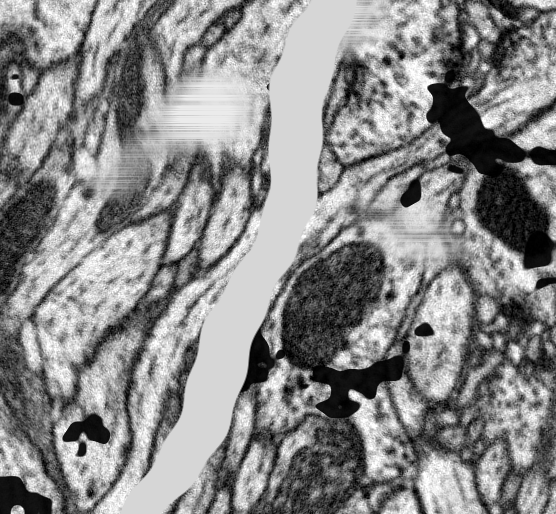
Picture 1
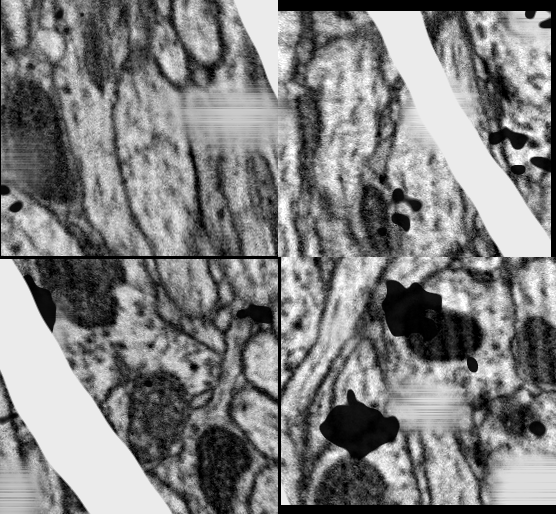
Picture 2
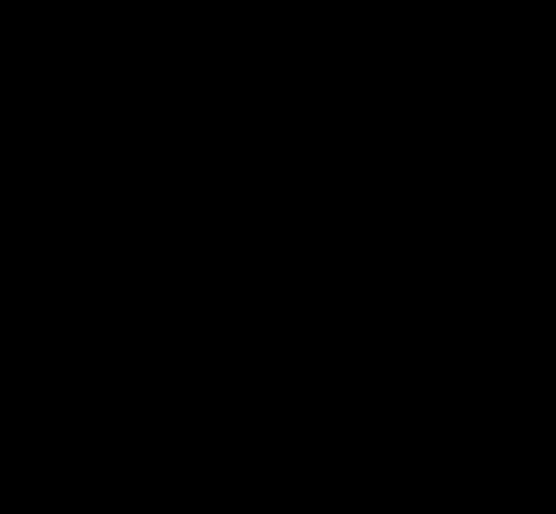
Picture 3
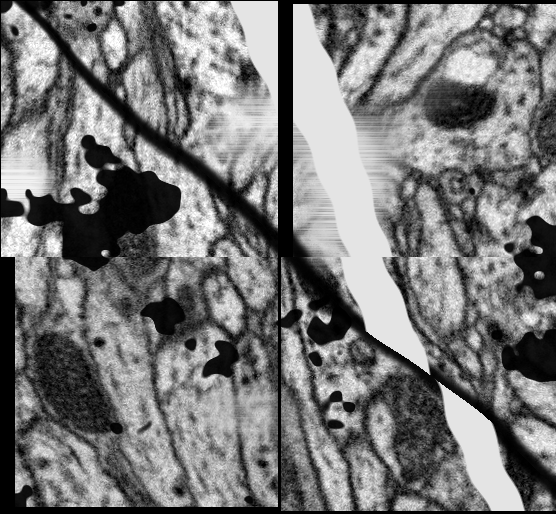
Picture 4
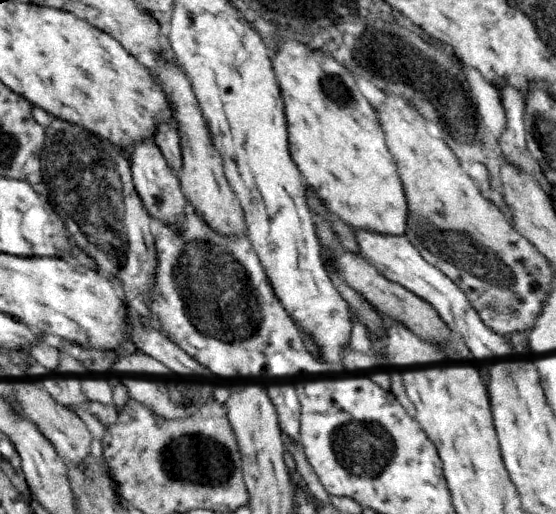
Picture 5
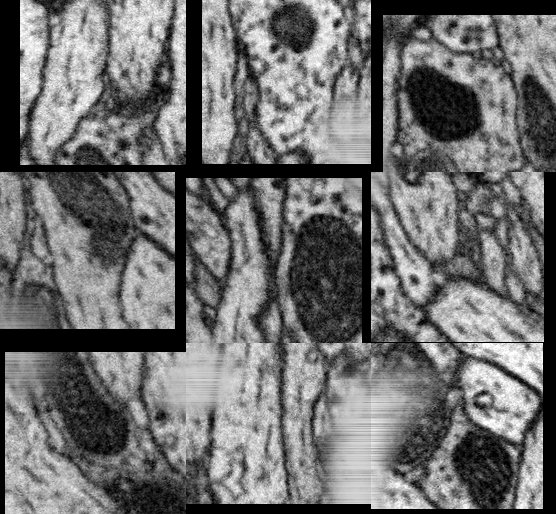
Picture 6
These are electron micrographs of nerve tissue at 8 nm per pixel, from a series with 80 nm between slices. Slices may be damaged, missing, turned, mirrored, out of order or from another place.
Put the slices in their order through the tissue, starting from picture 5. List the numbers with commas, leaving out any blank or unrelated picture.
5, 6, 1, 2, 4

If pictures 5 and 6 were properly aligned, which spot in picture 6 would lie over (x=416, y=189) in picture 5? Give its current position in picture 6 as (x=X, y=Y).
(x=107, y=260)

